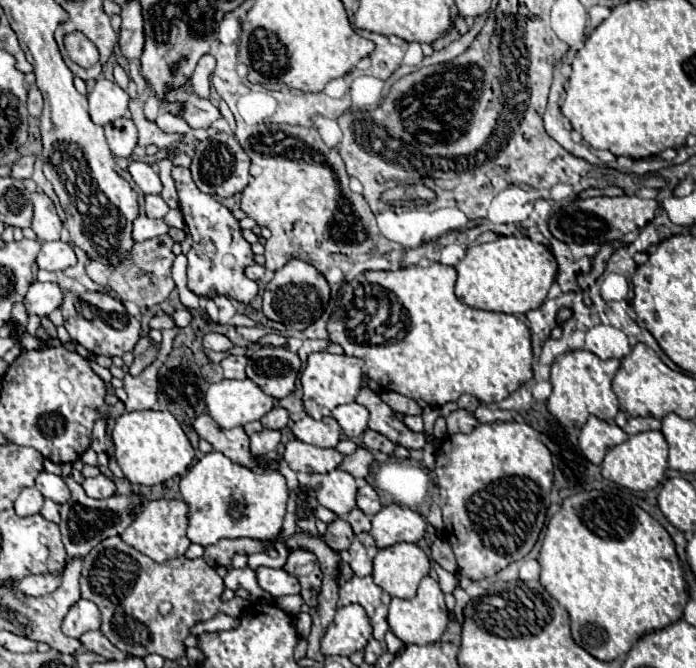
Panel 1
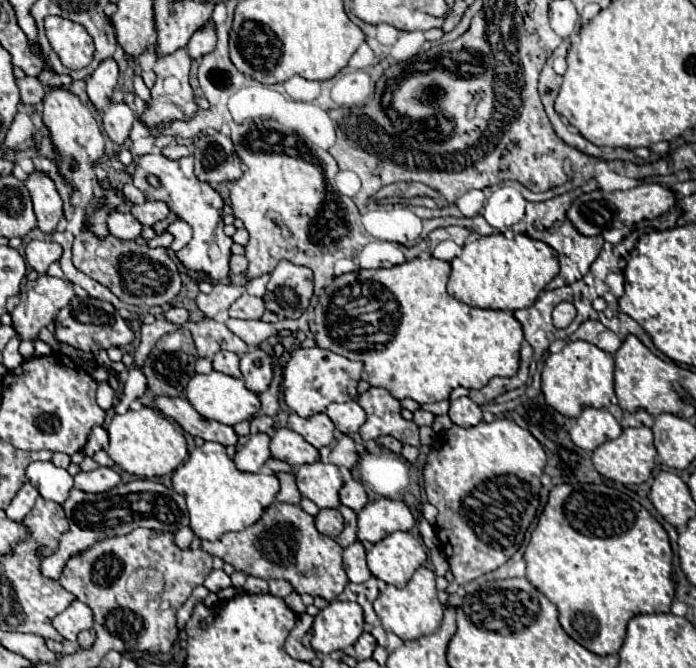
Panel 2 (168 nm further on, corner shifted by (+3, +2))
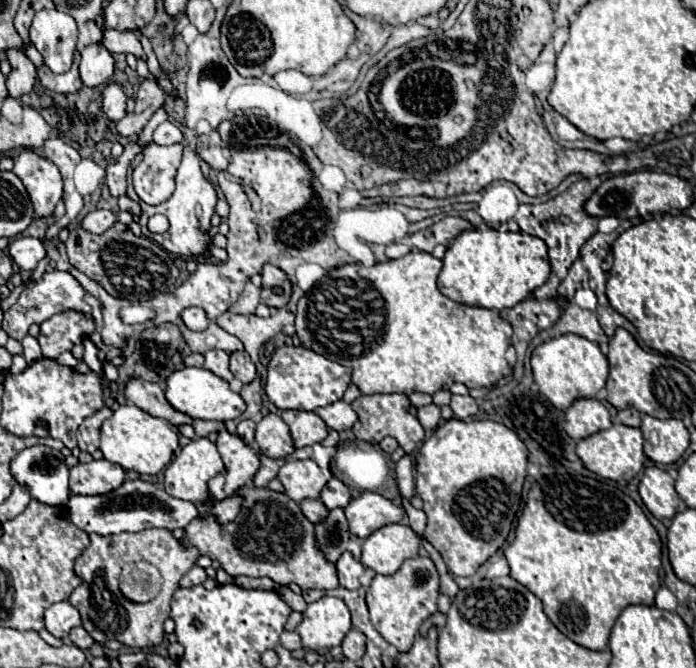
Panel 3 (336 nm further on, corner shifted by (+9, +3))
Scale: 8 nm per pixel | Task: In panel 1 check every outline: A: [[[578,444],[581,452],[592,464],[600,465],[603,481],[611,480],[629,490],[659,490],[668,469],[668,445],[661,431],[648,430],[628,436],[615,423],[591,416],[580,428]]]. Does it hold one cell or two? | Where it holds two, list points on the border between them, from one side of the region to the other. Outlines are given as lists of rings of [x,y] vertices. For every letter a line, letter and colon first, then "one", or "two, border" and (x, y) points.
A: two, border (630, 437), (615, 445), (604, 456), (600, 465)

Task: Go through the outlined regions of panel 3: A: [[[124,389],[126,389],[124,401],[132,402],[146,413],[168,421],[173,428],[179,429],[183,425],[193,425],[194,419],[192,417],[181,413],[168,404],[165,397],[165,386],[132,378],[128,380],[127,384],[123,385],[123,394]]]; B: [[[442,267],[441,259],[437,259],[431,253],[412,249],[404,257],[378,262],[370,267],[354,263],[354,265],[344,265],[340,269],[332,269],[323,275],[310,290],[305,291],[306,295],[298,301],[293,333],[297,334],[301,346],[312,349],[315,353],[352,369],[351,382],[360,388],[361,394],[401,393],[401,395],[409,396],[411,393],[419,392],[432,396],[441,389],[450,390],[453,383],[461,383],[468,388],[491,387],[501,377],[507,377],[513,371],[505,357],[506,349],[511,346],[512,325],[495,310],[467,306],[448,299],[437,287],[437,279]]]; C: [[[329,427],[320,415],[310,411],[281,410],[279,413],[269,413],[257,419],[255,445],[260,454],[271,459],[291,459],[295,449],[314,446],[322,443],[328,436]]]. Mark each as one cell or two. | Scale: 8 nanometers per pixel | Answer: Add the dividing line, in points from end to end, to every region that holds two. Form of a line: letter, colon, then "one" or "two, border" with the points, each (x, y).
A: one
B: one
C: two, border (279, 413), (278, 415), (289, 429), (296, 448)

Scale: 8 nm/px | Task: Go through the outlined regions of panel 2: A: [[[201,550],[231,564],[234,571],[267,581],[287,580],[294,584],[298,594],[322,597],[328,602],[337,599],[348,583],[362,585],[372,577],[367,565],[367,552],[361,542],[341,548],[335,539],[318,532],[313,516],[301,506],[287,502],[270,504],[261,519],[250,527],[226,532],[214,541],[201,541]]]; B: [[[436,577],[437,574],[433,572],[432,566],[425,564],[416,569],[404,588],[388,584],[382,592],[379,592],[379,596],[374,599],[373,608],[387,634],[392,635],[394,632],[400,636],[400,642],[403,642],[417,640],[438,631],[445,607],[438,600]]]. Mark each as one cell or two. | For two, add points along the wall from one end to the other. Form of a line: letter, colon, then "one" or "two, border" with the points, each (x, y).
A: two, border (343, 549), (342, 565), (349, 582)
B: one

